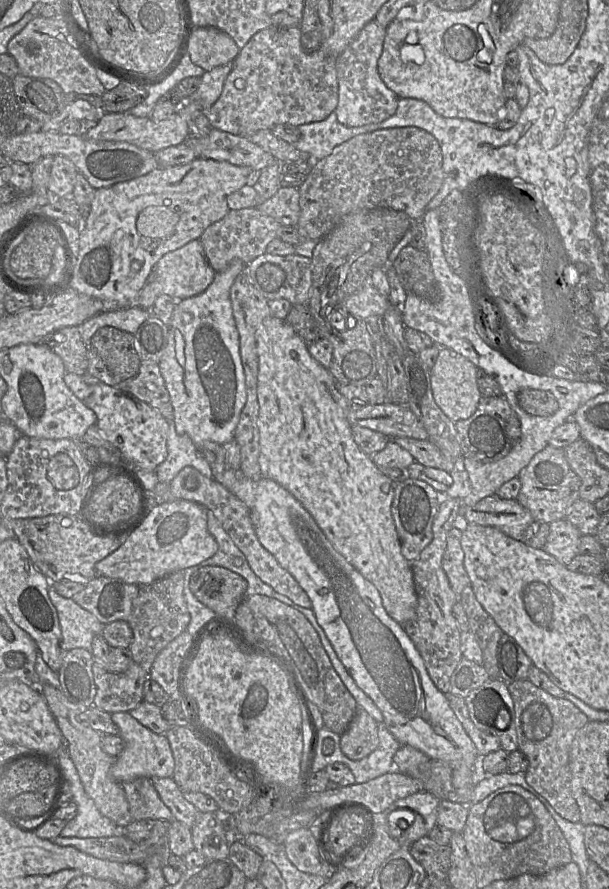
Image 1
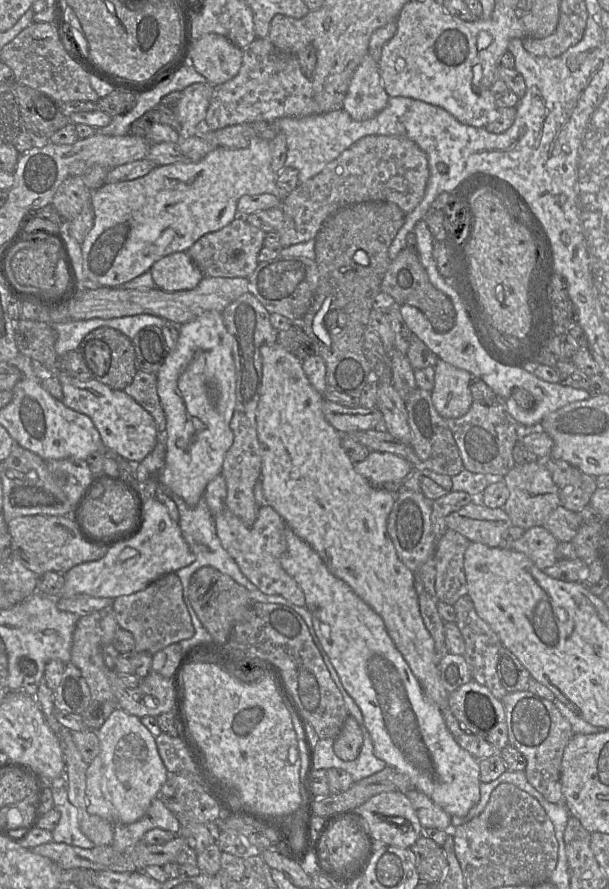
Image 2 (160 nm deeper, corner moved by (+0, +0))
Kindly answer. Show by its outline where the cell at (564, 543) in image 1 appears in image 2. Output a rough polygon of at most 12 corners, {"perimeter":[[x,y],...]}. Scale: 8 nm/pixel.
{"perimeter":[[544,526],[504,547],[525,554],[543,571],[556,563],[557,539]]}

